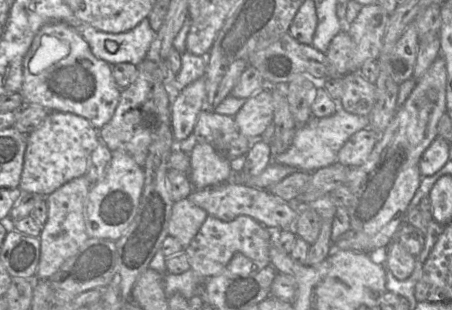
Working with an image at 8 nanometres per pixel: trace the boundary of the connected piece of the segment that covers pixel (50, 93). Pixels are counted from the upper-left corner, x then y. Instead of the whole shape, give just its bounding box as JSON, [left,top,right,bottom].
[19,22,121,130]

